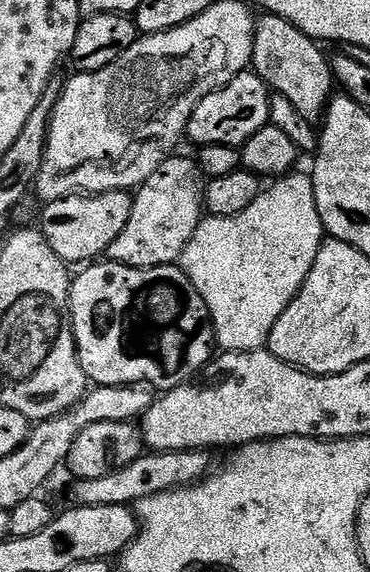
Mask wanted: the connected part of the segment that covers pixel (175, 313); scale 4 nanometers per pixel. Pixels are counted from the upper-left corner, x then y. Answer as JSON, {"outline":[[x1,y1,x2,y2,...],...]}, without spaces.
{"outline":[[106,259,101,263,87,264,83,269,86,270,84,270,79,277,77,274,70,283,70,319,74,327,74,338,76,339,76,347,78,348,78,358,84,367,87,378,89,378,95,386,149,386,149,388,154,391,165,391,168,389,174,389,178,385,185,385,191,379,197,378,199,374,205,370,206,366,210,364,216,353,214,320,210,317,210,312,204,303,204,299,200,295,200,291,196,291,196,287,188,279,186,272,184,272,184,270,177,264,161,265,160,267,152,267,151,269,137,269,136,267,120,265,116,261]]}

